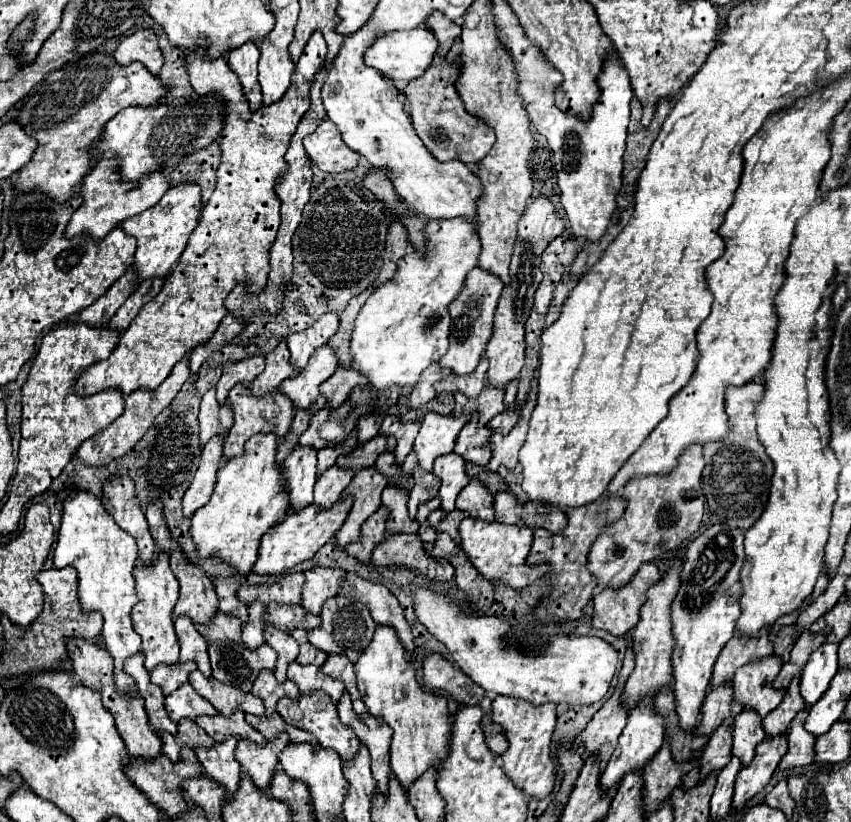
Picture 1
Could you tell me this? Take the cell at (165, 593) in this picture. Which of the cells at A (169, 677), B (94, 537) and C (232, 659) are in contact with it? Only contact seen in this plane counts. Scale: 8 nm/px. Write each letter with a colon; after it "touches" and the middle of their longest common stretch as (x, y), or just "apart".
A: touches (165, 664)
B: touches (135, 604)
C: apart

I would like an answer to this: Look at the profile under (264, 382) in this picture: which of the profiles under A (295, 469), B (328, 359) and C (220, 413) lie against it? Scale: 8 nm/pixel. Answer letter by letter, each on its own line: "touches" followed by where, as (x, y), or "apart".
A: apart
B: touches (281, 382)
C: apart

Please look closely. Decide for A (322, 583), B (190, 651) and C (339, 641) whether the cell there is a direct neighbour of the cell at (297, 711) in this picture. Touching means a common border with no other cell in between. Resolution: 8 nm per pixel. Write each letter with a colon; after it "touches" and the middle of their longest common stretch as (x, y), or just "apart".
A: apart
B: apart
C: apart

